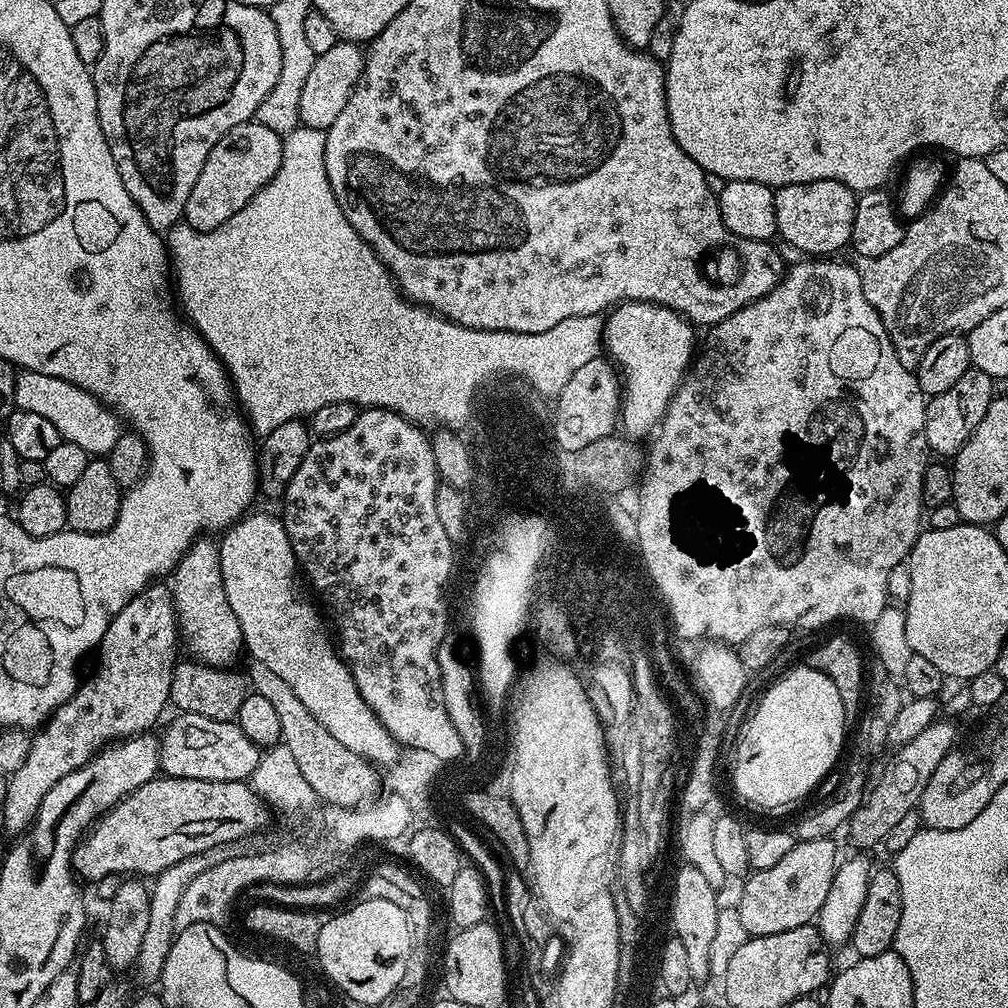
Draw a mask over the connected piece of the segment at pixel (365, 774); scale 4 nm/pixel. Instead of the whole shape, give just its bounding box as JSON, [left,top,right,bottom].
[246,659,381,808]

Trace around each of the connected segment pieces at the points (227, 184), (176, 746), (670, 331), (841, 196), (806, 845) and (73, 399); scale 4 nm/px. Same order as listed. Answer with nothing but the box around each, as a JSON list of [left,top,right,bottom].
[[183,122,282,232],[160,712,262,782],[602,300,698,437],[774,180,857,258],[735,839,838,937],[14,370,122,457]]

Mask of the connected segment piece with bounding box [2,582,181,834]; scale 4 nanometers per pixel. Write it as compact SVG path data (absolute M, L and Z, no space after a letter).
M153 582L148 585L148 587L142 589L142 591L138 592L134 598L130 598L130 602L126 602L126 606L122 606L122 610L118 610L118 614L115 616L115 618L110 622L110 626L106 630L106 634L102 634L102 638L100 639L98 647L95 649L94 657L96 656L96 665L92 668L92 677L89 678L88 681L81 683L79 687L77 687L76 693L74 693L72 696L68 697L68 701L66 701L64 704L60 705L59 708L56 709L55 712L52 713L51 716L48 717L46 723L35 733L35 736L31 739L32 745L30 746L30 750L26 754L26 762L22 762L22 766L18 766L18 770L14 770L10 775L8 776L8 789L6 790L6 802L2 806L2 812L4 812L4 828L8 832L16 832L15 834L20 834L27 829L28 825L31 824L32 819L38 814L38 806L42 806L42 798L46 798L46 794L50 794L50 789L53 788L54 785L56 785L57 782L62 782L62 778L66 778L66 774L70 774L74 770L78 770L80 767L83 766L86 762L90 762L92 759L96 757L96 755L99 754L103 748L107 748L110 744L115 744L118 740L126 740L129 736L139 736L141 734L147 733L149 730L152 730L152 727L155 726L156 723L160 720L160 715L164 712L164 707L167 709L170 704L170 682L172 681L172 670L176 667L178 663L178 655L176 656L176 644L178 648L178 641L181 639L181 634L179 627L176 622L176 607L174 606L174 602L172 601L172 590L171 587L167 583L164 582Z

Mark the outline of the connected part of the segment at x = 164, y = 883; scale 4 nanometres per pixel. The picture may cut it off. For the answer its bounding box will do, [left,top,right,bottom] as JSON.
[134,848,225,985]

